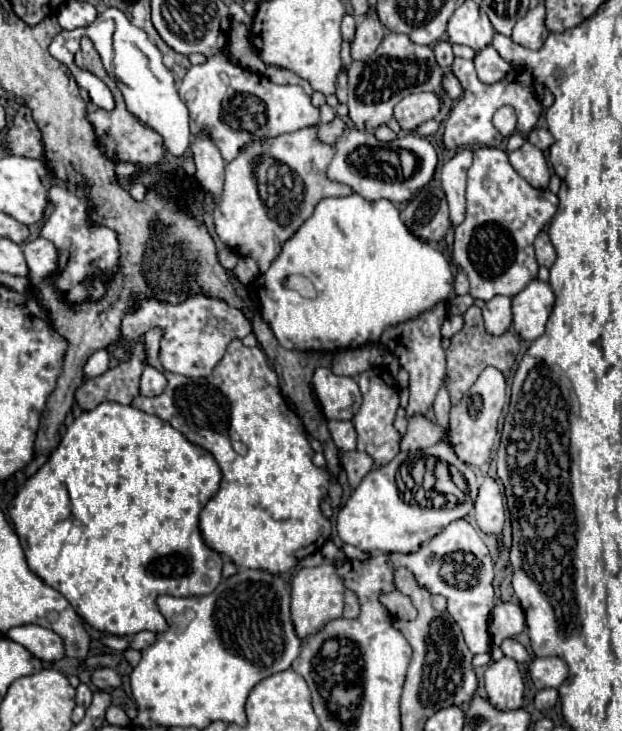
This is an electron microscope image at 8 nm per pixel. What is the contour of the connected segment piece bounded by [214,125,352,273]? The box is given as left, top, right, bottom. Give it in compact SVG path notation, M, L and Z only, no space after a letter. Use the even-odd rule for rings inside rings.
M318 125L246 143L238 157L226 165L222 203L214 209L214 225L220 241L242 257L252 257L260 273L278 259L282 245L312 215L324 197L344 197L352 189L330 181L326 169L334 157L334 145L318 139Z

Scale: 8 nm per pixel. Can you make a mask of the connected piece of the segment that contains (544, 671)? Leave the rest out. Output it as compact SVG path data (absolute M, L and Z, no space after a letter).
M536 657L530 667L530 677L536 689L560 687L568 677L568 665L560 657Z

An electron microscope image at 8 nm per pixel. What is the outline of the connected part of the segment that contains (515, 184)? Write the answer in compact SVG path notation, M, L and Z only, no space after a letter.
M478 147L474 151L472 167L468 169L466 183L466 217L460 225L454 227L454 247L452 261L468 275L470 295L474 299L492 299L494 295L514 297L538 275L538 263L534 257L534 239L550 223L558 209L558 197L548 189L534 189L524 181L508 161L508 155L502 149Z

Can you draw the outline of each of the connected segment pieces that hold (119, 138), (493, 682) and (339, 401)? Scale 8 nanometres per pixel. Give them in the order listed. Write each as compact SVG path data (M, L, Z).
M114 87L114 99L116 99L116 107L114 111L94 111L88 115L88 121L94 125L98 141L104 145L106 155L114 161L132 161L132 163L158 163L164 155L164 143L162 137L148 125L142 125L124 105L124 99L120 95L120 91Z
M502 657L488 665L484 673L488 699L496 703L496 707L516 709L522 707L524 701L524 679L518 669L518 663L510 657Z
M326 367L316 369L312 385L326 419L348 421L362 403L358 383L352 377L338 377Z

